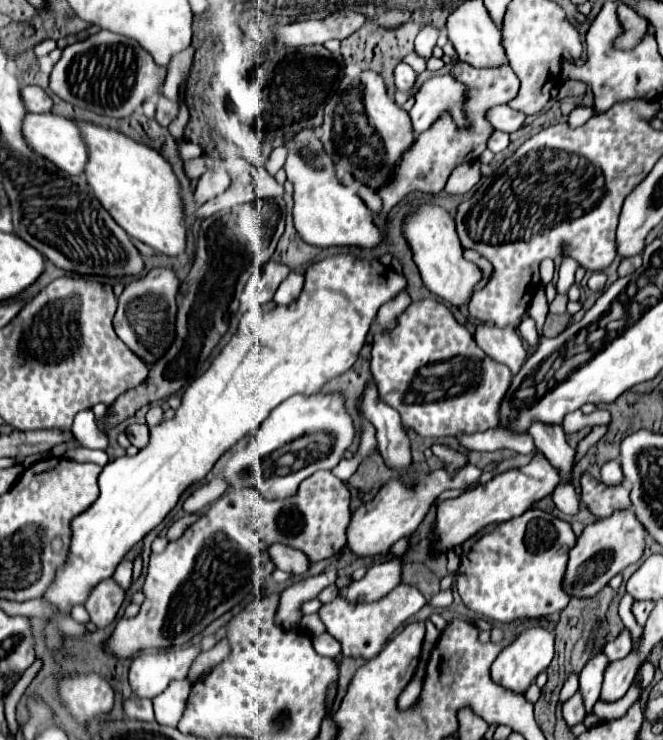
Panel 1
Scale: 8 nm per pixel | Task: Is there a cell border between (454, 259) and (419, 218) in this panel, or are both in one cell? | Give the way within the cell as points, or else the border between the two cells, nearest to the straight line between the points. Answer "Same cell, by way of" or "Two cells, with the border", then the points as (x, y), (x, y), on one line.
Same cell, by way of (451, 255), (436, 247)

